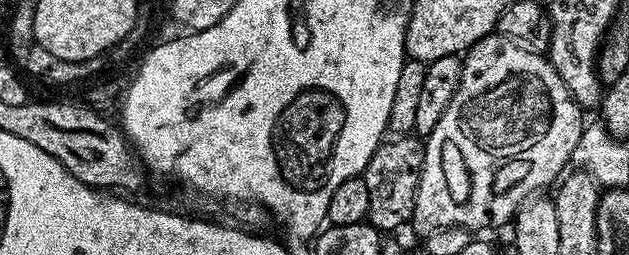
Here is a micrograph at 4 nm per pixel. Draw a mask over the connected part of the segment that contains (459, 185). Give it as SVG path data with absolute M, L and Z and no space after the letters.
M492 34L481 38L473 47L467 49L462 61L463 69L457 90L453 94L449 106L445 106L445 114L441 114L437 126L425 140L423 169L419 175L419 189L410 223L410 227L416 228L420 234L436 232L438 228L465 228L468 230L495 228L498 224L505 223L506 220L507 223L514 221L516 212L523 207L526 201L532 199L536 194L542 193L539 191L546 184L554 185L560 179L561 173L564 171L562 168L571 164L571 155L585 127L584 113L569 94L565 82L561 82L557 70L553 70L550 59L544 53L534 51L507 36Z

